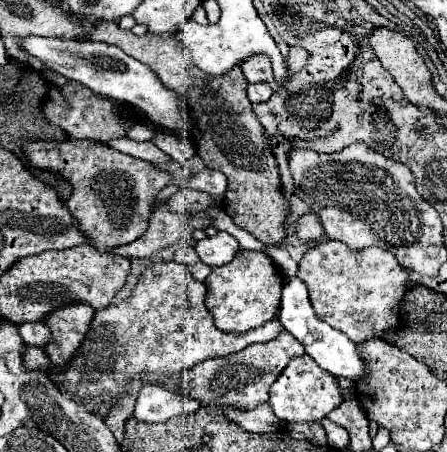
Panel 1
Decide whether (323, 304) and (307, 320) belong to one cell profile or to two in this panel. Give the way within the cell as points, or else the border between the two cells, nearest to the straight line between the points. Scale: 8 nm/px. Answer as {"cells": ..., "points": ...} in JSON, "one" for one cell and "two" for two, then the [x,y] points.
{"cells":"two","points":[[296,276],[302,279],[303,283],[307,286],[309,301],[317,317],[331,325],[333,329],[342,331],[353,341],[363,343]]}

